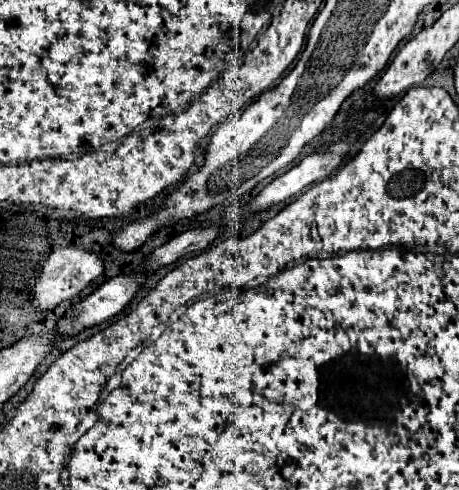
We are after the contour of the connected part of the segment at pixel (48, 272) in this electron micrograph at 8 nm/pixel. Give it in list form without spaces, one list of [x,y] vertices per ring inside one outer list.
[[[58,248],[58,250],[54,250],[46,258],[46,262],[44,262],[44,266],[36,278],[36,284],[32,288],[34,308],[38,312],[50,312],[58,304],[62,304],[64,300],[80,294],[80,290],[86,288],[92,280],[96,280],[102,274],[102,270],[104,270],[104,264],[102,264],[100,256],[94,252],[84,252],[80,248]]]

